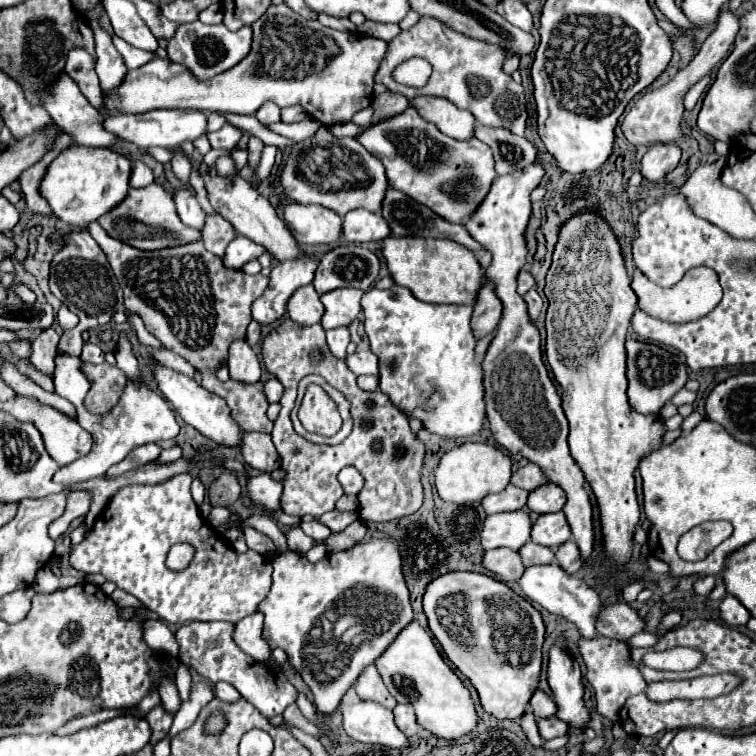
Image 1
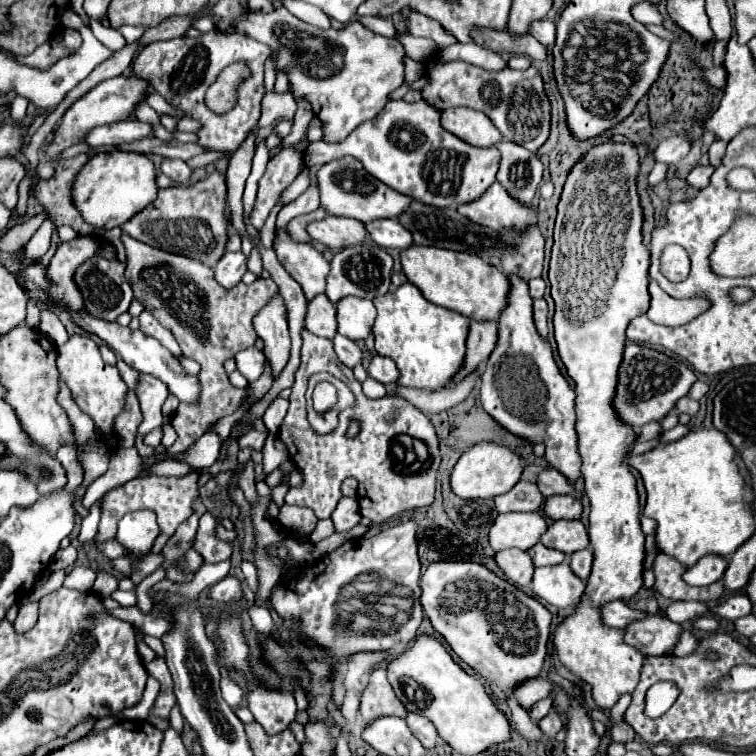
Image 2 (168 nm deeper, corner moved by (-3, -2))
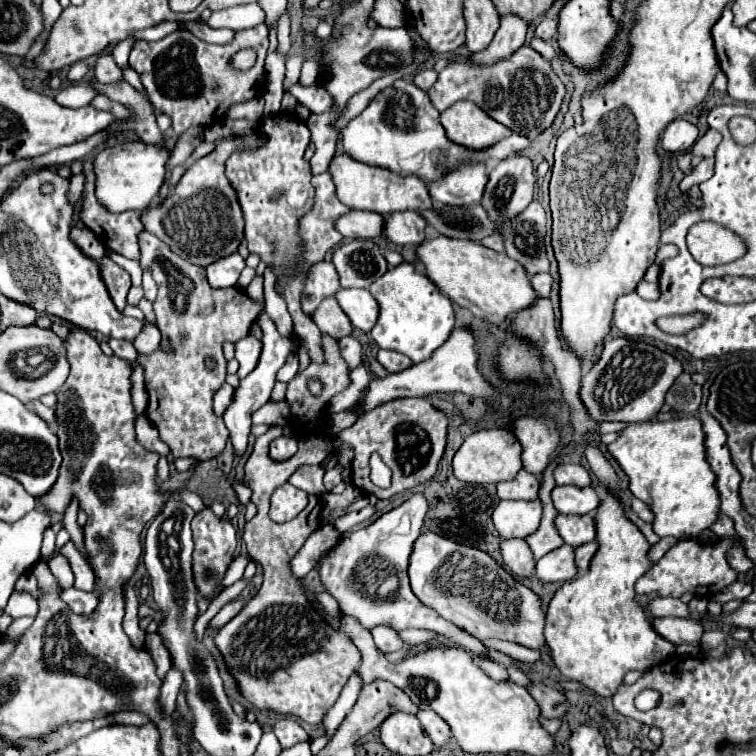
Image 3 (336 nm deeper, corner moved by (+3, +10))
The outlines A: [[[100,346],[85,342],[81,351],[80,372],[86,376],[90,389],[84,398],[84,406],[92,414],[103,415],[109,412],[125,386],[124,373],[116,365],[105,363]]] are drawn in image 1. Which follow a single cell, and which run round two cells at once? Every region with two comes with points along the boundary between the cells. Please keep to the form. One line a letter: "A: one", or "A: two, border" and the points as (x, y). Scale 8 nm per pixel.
A: two, border (81, 361), (90, 361), (96, 365), (105, 363)

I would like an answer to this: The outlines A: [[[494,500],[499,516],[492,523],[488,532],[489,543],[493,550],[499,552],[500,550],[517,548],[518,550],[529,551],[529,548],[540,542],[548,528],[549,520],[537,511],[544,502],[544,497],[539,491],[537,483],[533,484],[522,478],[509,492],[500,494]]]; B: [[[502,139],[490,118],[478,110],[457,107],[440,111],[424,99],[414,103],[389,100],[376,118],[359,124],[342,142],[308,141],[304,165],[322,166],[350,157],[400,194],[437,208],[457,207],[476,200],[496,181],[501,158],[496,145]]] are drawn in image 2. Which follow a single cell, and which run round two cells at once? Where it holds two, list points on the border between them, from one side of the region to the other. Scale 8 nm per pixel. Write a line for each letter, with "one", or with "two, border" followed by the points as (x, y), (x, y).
A: two, border (536, 511), (517, 511), (499, 513)
B: two, border (441, 111), (439, 123), (460, 139), (479, 147), (495, 147)

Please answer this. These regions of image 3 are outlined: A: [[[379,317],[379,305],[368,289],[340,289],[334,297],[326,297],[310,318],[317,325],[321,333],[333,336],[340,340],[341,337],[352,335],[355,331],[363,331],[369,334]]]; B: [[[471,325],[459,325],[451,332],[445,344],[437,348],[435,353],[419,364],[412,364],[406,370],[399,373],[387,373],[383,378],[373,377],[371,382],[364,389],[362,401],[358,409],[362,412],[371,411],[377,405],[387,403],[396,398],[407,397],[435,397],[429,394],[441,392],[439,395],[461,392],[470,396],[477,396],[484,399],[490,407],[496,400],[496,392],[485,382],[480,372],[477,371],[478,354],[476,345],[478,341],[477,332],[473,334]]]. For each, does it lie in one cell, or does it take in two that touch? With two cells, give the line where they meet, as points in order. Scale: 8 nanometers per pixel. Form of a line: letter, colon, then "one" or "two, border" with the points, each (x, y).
A: two, border (334, 297), (345, 314), (355, 330)
B: one

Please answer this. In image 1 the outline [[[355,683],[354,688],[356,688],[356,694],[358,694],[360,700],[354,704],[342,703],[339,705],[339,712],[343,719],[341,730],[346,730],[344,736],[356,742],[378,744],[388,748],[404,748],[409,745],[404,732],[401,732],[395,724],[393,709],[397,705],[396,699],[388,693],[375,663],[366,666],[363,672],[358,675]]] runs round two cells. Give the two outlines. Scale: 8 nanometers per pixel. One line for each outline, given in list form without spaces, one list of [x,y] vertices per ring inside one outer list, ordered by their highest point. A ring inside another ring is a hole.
[[[375,663],[366,666],[363,672],[358,675],[355,683],[356,694],[361,700],[378,702],[385,708],[395,709],[396,699],[388,693]]]
[[[358,700],[356,703],[339,705],[346,738],[367,744],[378,744],[388,748],[404,748],[409,745],[404,732],[395,724],[393,709],[378,702]]]

